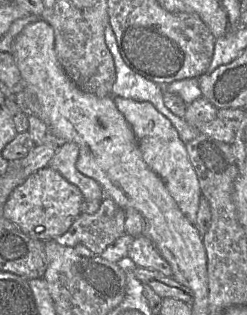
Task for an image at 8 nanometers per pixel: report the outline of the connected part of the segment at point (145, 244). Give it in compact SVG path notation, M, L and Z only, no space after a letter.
M144 235L134 238L127 258L138 267L155 270L167 277L172 277L169 263L161 256L151 240Z

